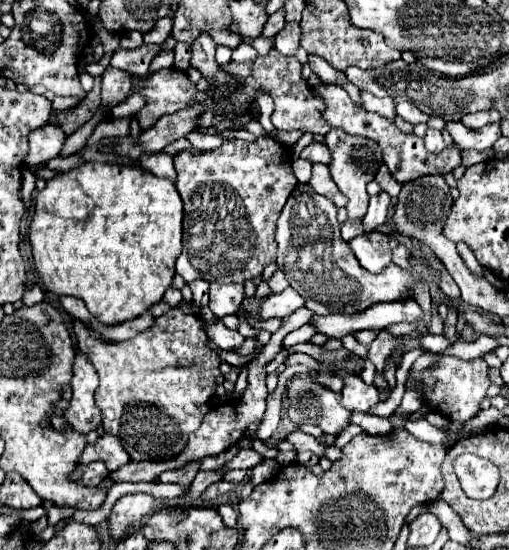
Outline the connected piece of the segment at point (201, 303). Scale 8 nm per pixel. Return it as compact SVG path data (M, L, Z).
M193 281L193 283L187 283L189 287L191 287L191 291L193 291L193 303L197 305L197 307L205 307L207 303L209 303L209 283L205 283L205 281Z

